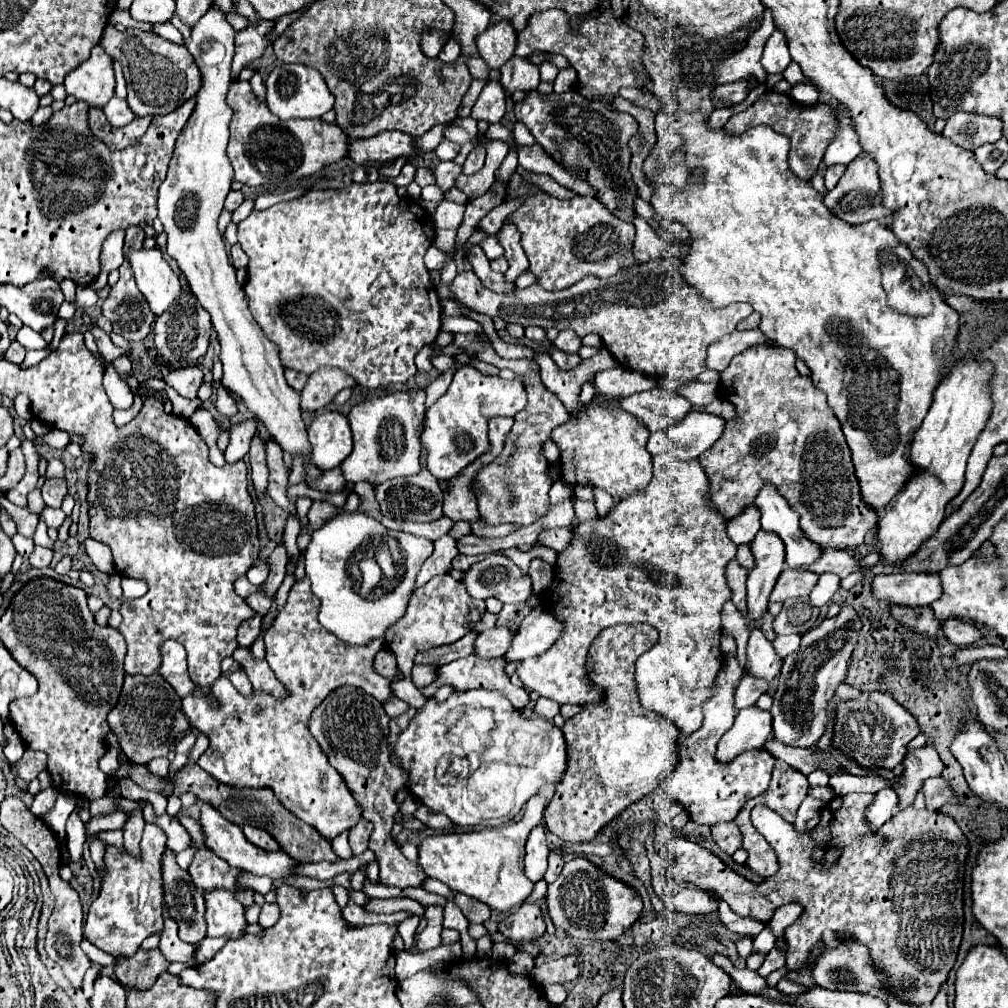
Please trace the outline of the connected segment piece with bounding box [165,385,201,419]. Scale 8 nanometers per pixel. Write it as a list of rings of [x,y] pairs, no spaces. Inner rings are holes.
[[[165,387],[165,393],[167,393],[167,397],[171,399],[171,403],[173,403],[173,413],[175,415],[181,415],[181,417],[191,417],[195,411],[197,411],[197,407],[201,405],[201,401],[199,399],[193,399],[193,401],[189,401],[189,399],[185,399],[185,397],[181,397],[179,393],[175,393],[175,389],[173,387]]]

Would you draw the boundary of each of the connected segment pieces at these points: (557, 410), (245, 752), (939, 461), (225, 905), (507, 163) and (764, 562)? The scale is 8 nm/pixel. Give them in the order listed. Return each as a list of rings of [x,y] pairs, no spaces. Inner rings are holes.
[[[531,375],[531,387],[527,387],[529,401],[519,415],[515,415],[515,425],[507,435],[505,449],[501,455],[487,467],[481,469],[479,477],[475,477],[477,501],[481,519],[489,525],[499,523],[517,523],[517,525],[531,525],[533,521],[541,519],[549,509],[549,487],[551,481],[547,477],[549,463],[541,455],[541,445],[549,439],[553,427],[559,423],[567,423],[569,411],[559,401],[555,393],[543,387],[539,375]]]
[[[307,579],[297,581],[289,591],[287,605],[279,611],[279,615],[273,619],[271,627],[265,633],[265,659],[274,670],[277,679],[287,687],[289,699],[285,699],[283,703],[275,703],[275,699],[271,699],[269,695],[259,695],[259,693],[253,699],[243,699],[243,695],[237,693],[237,689],[233,687],[229,677],[221,675],[209,689],[209,693],[219,699],[221,707],[213,709],[207,699],[189,695],[183,699],[183,713],[189,717],[193,727],[201,729],[209,737],[209,746],[197,761],[202,769],[215,777],[217,781],[231,785],[231,787],[255,787],[255,789],[269,787],[269,789],[273,789],[277,799],[291,813],[295,813],[301,821],[315,827],[325,839],[333,839],[339,833],[343,833],[345,829],[355,827],[361,819],[363,809],[355,803],[353,795],[343,785],[341,773],[329,765],[329,761],[325,759],[325,753],[315,743],[315,739],[309,735],[309,729],[307,729],[309,713],[313,711],[313,707],[317,703],[321,703],[329,695],[329,691],[333,691],[341,685],[361,687],[363,691],[371,693],[381,705],[393,695],[393,691],[391,691],[391,681],[377,675],[371,667],[375,653],[383,647],[383,639],[375,639],[375,643],[369,643],[363,647],[347,645],[347,643],[335,639],[335,635],[331,635],[327,629],[321,627],[321,623],[317,621],[317,611],[319,611],[319,599],[317,599],[317,595],[313,595],[311,585],[307,583]]]
[[[967,361],[957,363],[935,389],[933,405],[911,443],[911,463],[915,463],[917,475],[895,499],[891,499],[891,503],[887,503],[887,507],[883,507],[883,517],[877,529],[877,551],[881,561],[891,565],[907,561],[929,537],[935,535],[945,519],[947,503],[963,487],[971,447],[975,445],[975,439],[979,437],[979,431],[983,431],[987,415],[991,413],[989,379],[989,363]]]
[[[211,891],[205,895],[207,905],[207,937],[225,937],[227,941],[241,939],[247,929],[245,909],[231,891]]]
[[[509,151],[509,155],[507,155],[505,161],[501,163],[501,167],[495,171],[495,177],[497,177],[497,179],[503,179],[503,183],[507,183],[515,169],[517,169],[517,155],[515,155],[513,151]]]
[[[763,529],[751,541],[751,551],[755,557],[755,567],[748,571],[746,580],[747,603],[751,603],[751,615],[755,615],[755,623],[757,623],[759,615],[763,615],[763,611],[769,605],[769,595],[777,583],[779,573],[785,569],[785,551],[783,551],[783,541],[779,539],[779,535],[771,533],[771,531],[763,531]]]

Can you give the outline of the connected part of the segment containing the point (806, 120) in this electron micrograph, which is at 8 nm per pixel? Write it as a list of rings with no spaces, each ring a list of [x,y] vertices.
[[[765,91],[751,107],[747,107],[745,111],[733,115],[727,123],[725,123],[725,131],[729,135],[739,135],[759,123],[769,125],[775,133],[783,133],[785,137],[789,137],[791,143],[791,151],[789,151],[789,169],[803,181],[809,181],[817,169],[819,163],[825,155],[827,145],[835,139],[837,129],[839,129],[839,121],[835,119],[835,111],[831,111],[831,107],[827,103],[815,103],[815,105],[801,105],[797,101],[791,99],[791,95],[787,93],[779,93],[779,91]]]

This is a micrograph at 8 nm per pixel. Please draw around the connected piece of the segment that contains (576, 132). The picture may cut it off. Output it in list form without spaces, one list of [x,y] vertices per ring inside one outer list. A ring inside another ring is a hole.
[[[537,89],[527,91],[525,99],[515,103],[517,121],[525,123],[537,143],[565,169],[585,169],[587,181],[599,191],[597,199],[607,205],[619,219],[633,219],[633,199],[637,187],[629,173],[629,147],[627,141],[637,133],[639,123],[629,113],[611,111],[599,101],[587,101],[577,91],[563,95],[541,95]]]

